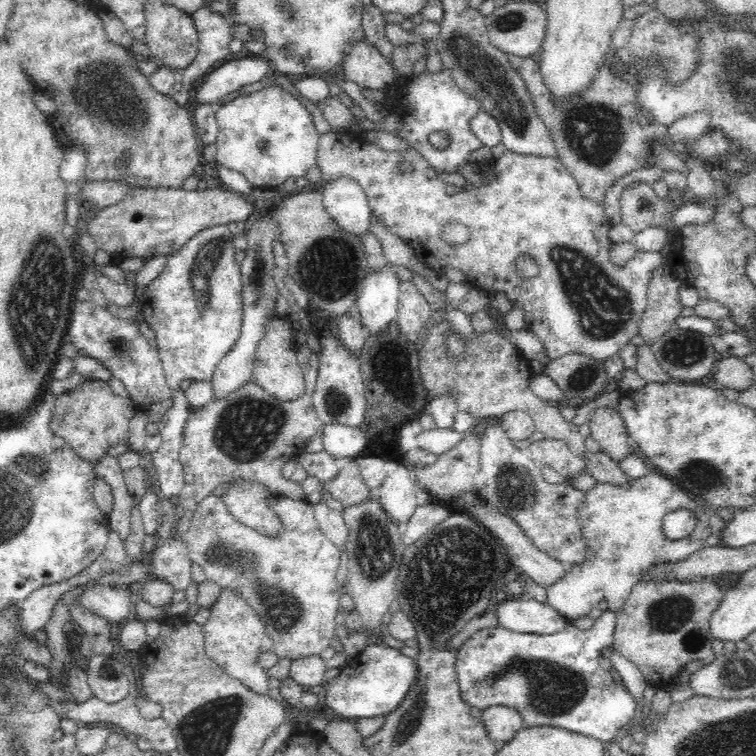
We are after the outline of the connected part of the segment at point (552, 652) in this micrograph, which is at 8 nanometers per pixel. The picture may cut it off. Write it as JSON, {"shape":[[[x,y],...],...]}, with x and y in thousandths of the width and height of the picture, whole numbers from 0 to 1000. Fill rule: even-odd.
{"shape":[[[803,807],[786,820],[780,833],[767,833],[757,825],[721,841],[680,836],[660,825],[649,832],[632,833],[603,862],[602,882],[610,925],[627,939],[635,940],[656,933],[677,935],[690,946],[693,962],[731,960],[787,976],[800,984],[816,980],[817,968],[836,954],[848,929],[841,929],[829,911],[812,899],[807,888],[791,880],[794,862],[808,858],[812,852],[812,828],[812,811]]]}

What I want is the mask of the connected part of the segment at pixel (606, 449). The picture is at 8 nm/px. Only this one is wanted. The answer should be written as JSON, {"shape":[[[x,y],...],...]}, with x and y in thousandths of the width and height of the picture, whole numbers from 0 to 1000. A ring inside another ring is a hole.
{"shape":[[[807,538],[790,540],[779,563],[783,582],[794,589],[792,598],[803,601],[812,611],[820,611],[837,601],[833,578],[817,542]]]}

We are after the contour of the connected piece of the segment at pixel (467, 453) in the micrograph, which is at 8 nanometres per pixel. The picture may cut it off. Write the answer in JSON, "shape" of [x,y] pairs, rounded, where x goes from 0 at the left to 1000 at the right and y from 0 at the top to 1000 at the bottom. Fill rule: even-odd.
{"shape":[[[626,569],[616,574],[614,582],[606,585],[603,590],[587,601],[578,602],[578,610],[566,619],[553,622],[550,615],[545,615],[553,644],[569,656],[569,663],[593,664],[608,656],[611,651],[627,648],[627,630],[635,622],[635,579],[630,579],[631,574]]]}

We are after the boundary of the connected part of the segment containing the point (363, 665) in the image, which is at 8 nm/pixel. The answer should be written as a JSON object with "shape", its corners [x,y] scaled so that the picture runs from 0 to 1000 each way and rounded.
{"shape":[[[505,851],[487,852],[481,862],[475,864],[450,885],[447,894],[431,906],[426,922],[426,935],[444,947],[471,952],[511,947],[516,944],[537,921],[552,899],[553,885],[549,869],[545,872],[529,864],[524,857]]]}

